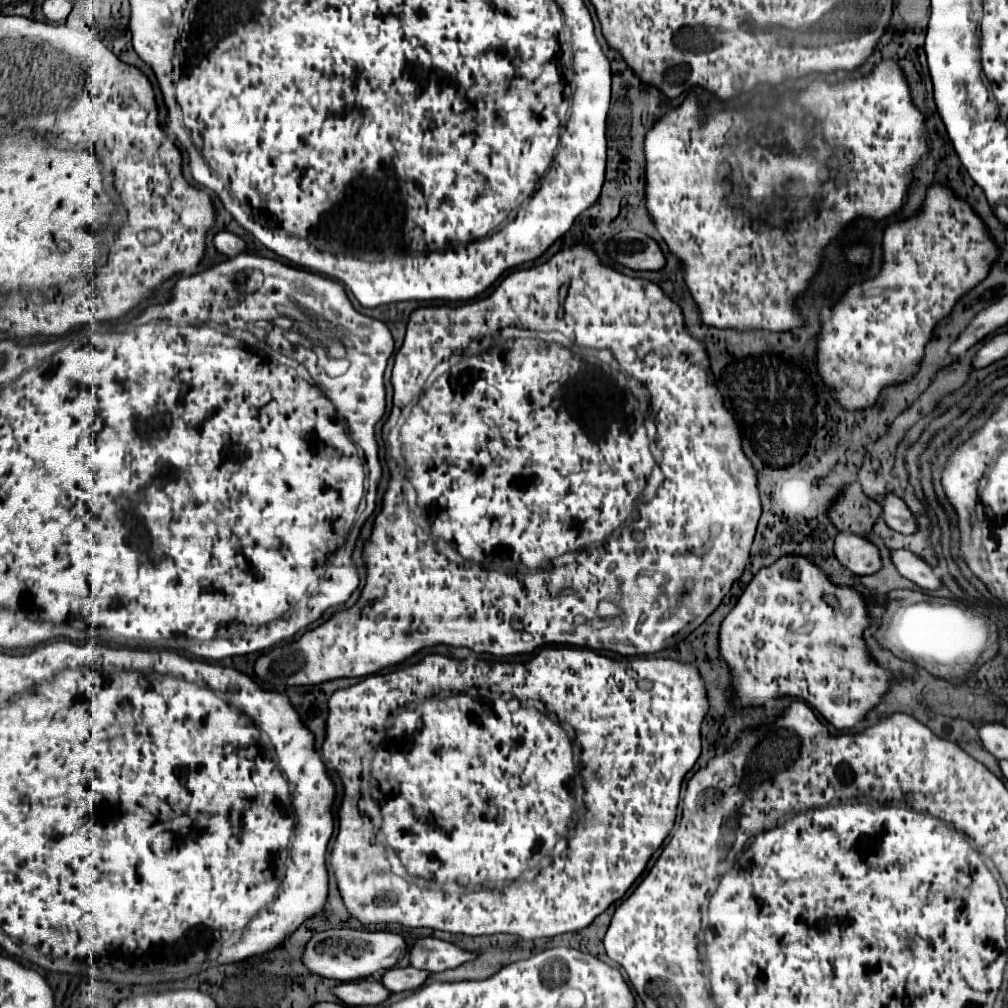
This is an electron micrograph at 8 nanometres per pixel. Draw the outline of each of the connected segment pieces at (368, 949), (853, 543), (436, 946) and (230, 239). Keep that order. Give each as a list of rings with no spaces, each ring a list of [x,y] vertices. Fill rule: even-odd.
[[[341,928],[315,934],[305,948],[303,962],[311,972],[317,972],[319,976],[349,982],[367,978],[379,970],[391,970],[405,958],[405,954],[407,954],[407,942],[401,934]]]
[[[837,534],[835,554],[853,574],[875,574],[881,570],[881,554],[877,546],[857,534]]]
[[[421,938],[409,952],[411,966],[429,972],[443,972],[449,968],[457,968],[465,962],[477,958],[477,952],[467,952],[451,942],[443,942],[437,938]]]
[[[219,232],[219,234],[213,238],[213,244],[215,244],[215,248],[217,248],[221,254],[225,254],[225,256],[229,256],[229,258],[241,254],[241,252],[247,248],[247,244],[245,244],[239,236],[235,236],[235,234],[231,234],[231,232]]]

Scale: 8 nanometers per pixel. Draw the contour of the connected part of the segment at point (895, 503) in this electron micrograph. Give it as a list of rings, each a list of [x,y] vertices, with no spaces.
[[[887,494],[883,502],[883,520],[887,526],[899,534],[915,534],[917,532],[917,520],[909,506],[897,498],[895,494]]]

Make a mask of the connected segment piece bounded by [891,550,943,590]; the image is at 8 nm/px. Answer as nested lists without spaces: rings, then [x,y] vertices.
[[[893,550],[891,556],[899,574],[909,578],[923,590],[939,590],[943,586],[943,580],[931,570],[931,566],[921,556],[909,550]]]

